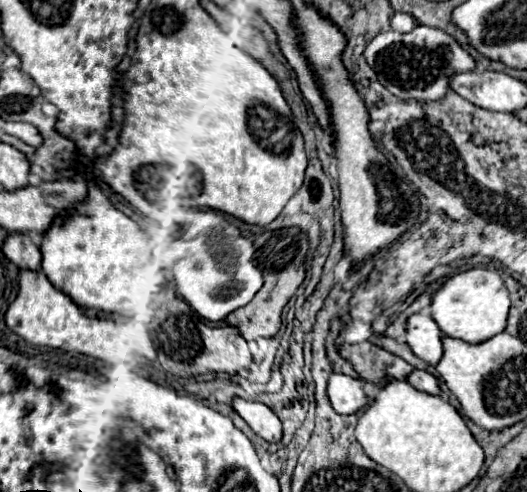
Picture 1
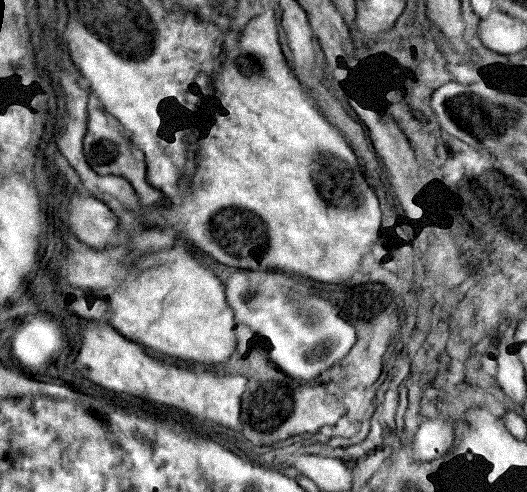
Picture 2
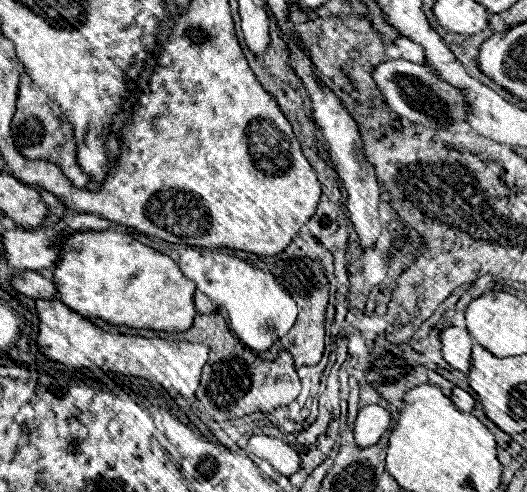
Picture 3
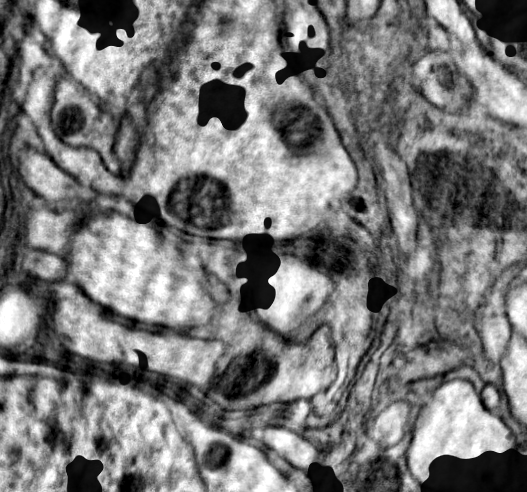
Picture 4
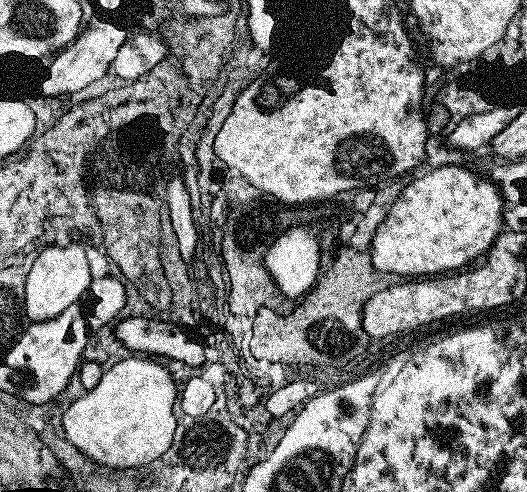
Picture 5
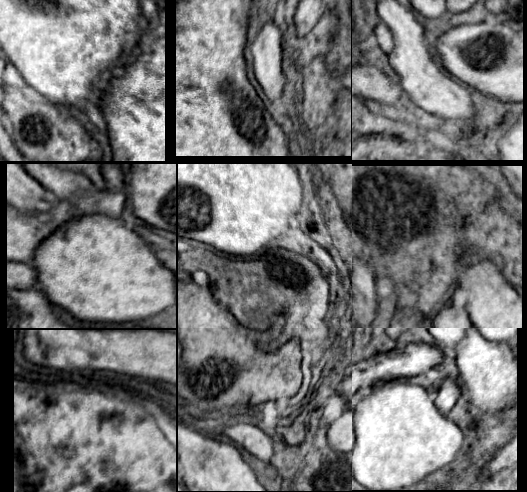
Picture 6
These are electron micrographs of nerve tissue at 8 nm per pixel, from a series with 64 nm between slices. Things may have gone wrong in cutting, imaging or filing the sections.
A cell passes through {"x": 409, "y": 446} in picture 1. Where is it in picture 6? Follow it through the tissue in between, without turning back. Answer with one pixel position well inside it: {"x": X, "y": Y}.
{"x": 402, "y": 441}

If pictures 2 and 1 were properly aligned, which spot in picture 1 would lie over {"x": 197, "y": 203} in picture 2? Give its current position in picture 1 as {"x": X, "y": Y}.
{"x": 114, "y": 154}

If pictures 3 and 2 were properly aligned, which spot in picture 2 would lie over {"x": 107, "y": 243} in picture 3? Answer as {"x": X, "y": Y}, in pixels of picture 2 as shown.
{"x": 162, "y": 260}

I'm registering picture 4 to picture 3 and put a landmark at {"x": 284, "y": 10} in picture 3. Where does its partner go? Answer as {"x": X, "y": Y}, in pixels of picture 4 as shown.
{"x": 335, "y": 8}

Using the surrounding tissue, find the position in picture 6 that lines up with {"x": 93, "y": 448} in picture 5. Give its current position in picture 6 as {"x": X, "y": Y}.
{"x": 435, "y": 473}

